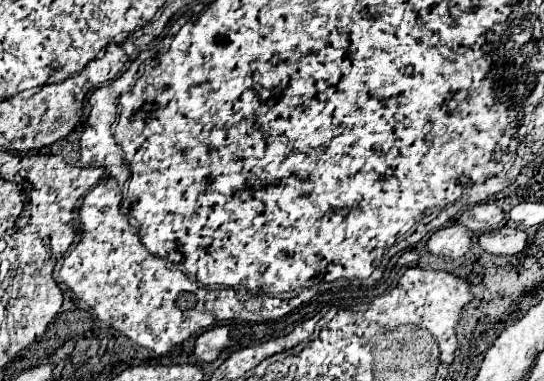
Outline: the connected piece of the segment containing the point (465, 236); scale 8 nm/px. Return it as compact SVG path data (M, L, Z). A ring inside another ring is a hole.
M452 223L430 235L430 239L426 241L426 251L448 259L464 257L470 249L470 239L472 239L472 231L468 231L464 225Z

